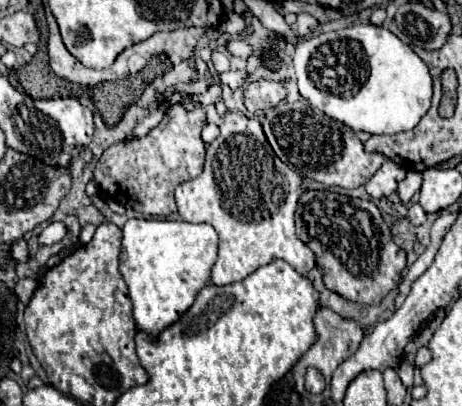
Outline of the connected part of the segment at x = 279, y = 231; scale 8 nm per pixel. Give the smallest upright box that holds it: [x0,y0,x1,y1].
[175,112,315,286]

